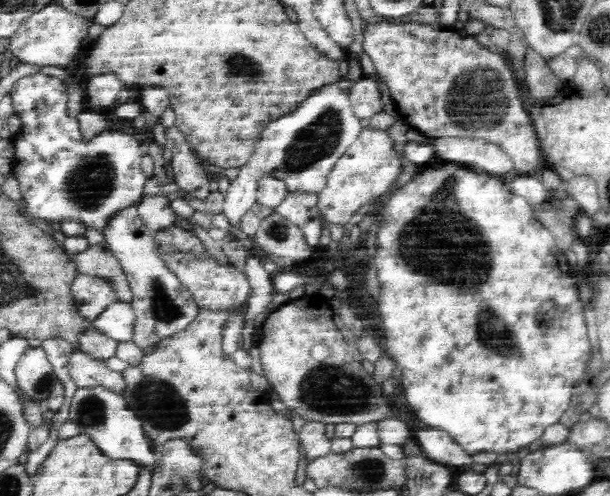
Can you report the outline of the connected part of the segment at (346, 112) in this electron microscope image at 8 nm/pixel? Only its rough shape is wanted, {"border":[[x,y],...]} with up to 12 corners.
{"border":[[341,77],[271,119],[230,182],[232,227],[272,177],[319,196],[362,127]]}

